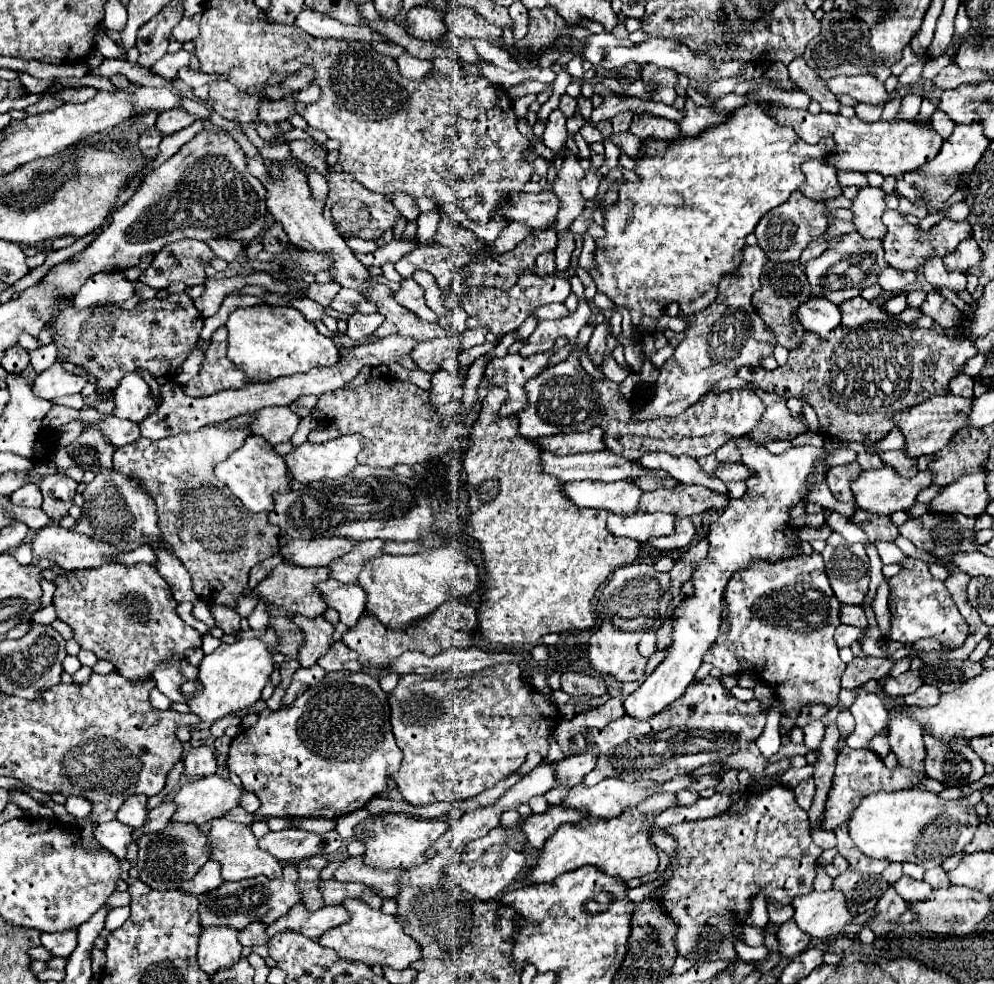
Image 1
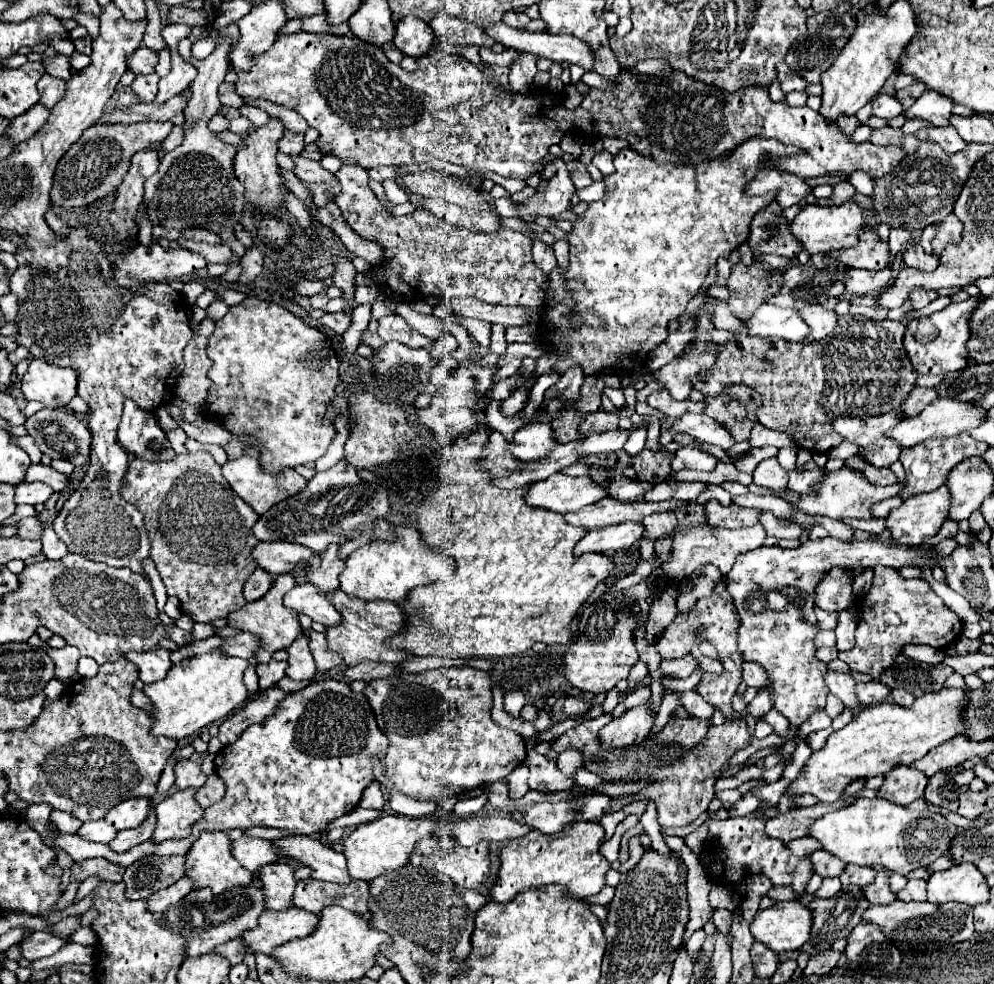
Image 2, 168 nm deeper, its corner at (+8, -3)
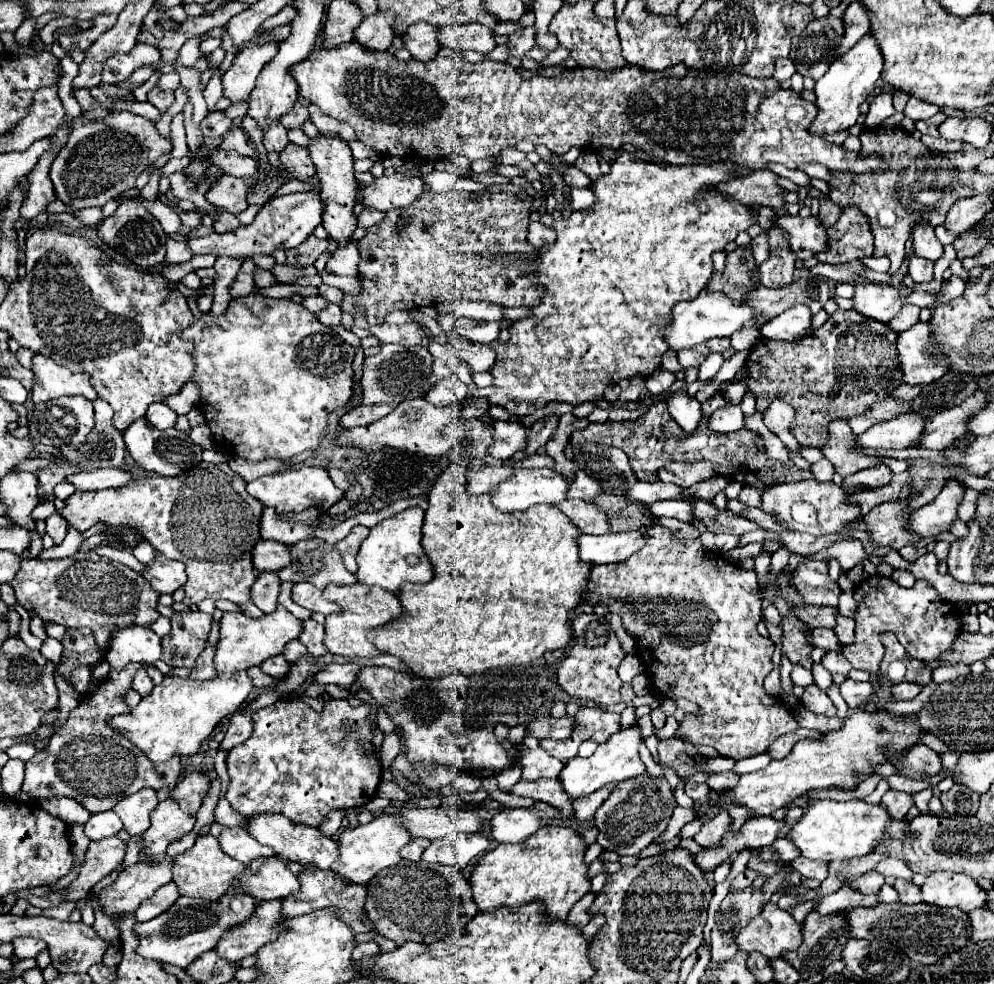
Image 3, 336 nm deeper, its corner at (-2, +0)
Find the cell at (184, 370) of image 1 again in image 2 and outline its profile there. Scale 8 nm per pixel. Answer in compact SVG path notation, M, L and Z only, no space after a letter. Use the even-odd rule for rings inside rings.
M216 300L212 302L209 307L206 309L207 316L210 316L217 321L221 319L229 310L229 307L224 301Z

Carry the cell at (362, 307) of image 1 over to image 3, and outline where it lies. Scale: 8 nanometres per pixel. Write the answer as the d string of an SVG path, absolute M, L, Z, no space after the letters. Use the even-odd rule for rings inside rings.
M275 265L273 275L281 281L281 283L293 283L299 277L309 277L315 275L317 269L313 265L309 267L301 267L301 265Z

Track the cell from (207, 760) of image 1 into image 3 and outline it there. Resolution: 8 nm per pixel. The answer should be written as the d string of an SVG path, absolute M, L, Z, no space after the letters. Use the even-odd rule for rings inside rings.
M197 769L185 775L185 779L175 787L175 795L171 795L171 799L175 799L181 805L181 809L195 815L207 791L209 791L209 777L205 777L203 769Z

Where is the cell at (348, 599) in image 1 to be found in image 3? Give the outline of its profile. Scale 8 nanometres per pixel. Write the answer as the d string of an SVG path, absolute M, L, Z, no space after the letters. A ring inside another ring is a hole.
M295 583L293 585L293 601L309 611L331 615L331 613L341 613L341 607L337 603L331 603L323 599L323 593L309 583Z

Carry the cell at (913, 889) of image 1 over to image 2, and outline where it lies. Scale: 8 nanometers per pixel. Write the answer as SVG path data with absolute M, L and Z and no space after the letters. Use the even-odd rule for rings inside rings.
M879 870L879 872L877 872L877 880L875 880L875 884L871 884L871 886L863 888L863 896L867 898L867 902L869 902L871 906L875 906L875 904L885 906L885 904L891 904L891 900L895 900L895 898L897 898L897 896L889 890L887 874L885 874L883 870Z

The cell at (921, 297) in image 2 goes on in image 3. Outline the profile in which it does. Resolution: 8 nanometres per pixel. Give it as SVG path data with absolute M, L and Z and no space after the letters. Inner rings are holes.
M911 255L909 275L915 283L931 283L933 281L933 261L925 261L921 257Z

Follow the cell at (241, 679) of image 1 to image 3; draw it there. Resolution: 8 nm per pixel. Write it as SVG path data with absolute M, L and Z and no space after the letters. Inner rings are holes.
M247 671L223 673L207 681L167 675L161 685L153 687L153 691L131 709L129 715L117 715L109 723L117 733L129 737L151 761L159 763L171 755L193 755L223 717L233 715L247 703L251 691L253 683Z

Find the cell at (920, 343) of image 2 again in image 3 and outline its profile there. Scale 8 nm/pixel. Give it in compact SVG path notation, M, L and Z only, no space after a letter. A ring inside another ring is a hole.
M915 323L911 329L903 331L897 341L897 353L903 369L903 383L909 385L923 385L941 379L949 367L943 365L945 355L939 353L939 349L933 349L933 337L931 323ZM933 349L931 355L925 355L925 351Z

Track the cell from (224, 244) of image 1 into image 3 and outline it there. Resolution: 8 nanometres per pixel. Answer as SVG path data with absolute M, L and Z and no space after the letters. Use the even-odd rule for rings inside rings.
M183 211L181 213L181 223L189 229L197 229L201 225L201 213L197 211Z

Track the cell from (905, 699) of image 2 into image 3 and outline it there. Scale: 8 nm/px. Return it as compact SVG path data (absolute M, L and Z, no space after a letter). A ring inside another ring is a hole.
M903 681L903 683L893 685L893 697L895 697L897 701L899 701L899 699L909 701L909 699L917 697L919 691L921 691L921 687L919 687L917 683L907 683L907 681Z

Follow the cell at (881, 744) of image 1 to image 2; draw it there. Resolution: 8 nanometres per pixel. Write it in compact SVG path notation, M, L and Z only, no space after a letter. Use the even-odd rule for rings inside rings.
M941 690L915 698L911 706L883 702L863 708L847 726L833 732L819 752L809 756L799 776L785 788L785 794L811 794L819 802L837 802L851 782L885 776L895 766L919 760L931 748L937 748L963 732L965 696L965 690Z

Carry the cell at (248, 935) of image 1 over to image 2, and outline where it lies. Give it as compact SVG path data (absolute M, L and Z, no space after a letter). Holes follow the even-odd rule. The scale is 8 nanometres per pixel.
M239 938L239 940L231 940L227 944L221 944L219 948L215 948L215 952L219 956L223 956L225 960L229 960L231 966L235 966L235 964L241 964L243 962L243 956L245 956L247 950L245 950L245 946L243 946L243 942Z

